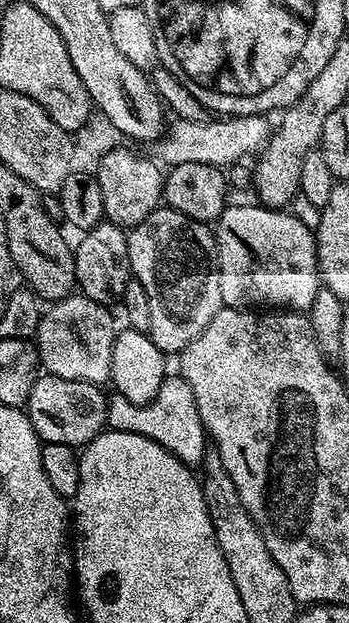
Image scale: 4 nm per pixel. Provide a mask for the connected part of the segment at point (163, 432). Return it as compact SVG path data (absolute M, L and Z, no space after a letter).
M167 375L156 399L152 399L147 405L128 403L128 399L111 396L106 403L106 424L110 429L144 435L160 443L160 447L191 467L201 466L208 452L208 438L200 419L200 411L196 407L196 395L192 395L192 387L188 387L181 375Z

